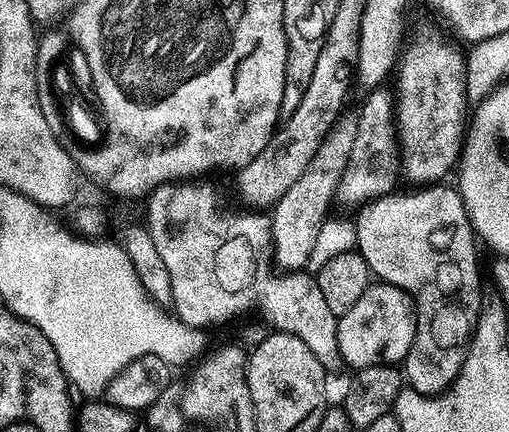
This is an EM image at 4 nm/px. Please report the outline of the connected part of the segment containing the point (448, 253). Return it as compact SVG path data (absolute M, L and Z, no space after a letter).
M426 183L421 187L410 187L414 189L408 190L407 193L401 193L401 191L386 193L382 197L373 198L373 200L365 206L365 209L367 208L367 227L370 229L378 229L380 236L391 237L391 239L394 240L394 277L392 277L392 283L396 287L400 287L409 297L413 297L414 299L414 310L418 313L418 322L416 323L414 342L404 362L404 381L409 388L415 389L422 397L437 397L439 393L446 392L446 390L453 385L454 380L458 378L458 372L461 371L466 353L470 349L470 339L474 336L474 328L478 322L478 312L482 309L482 302L484 300L484 294L482 294L482 277L478 274L479 242L476 240L476 234L473 225L470 223L468 211L462 202L461 193L453 184L452 186L446 184L447 183Z

